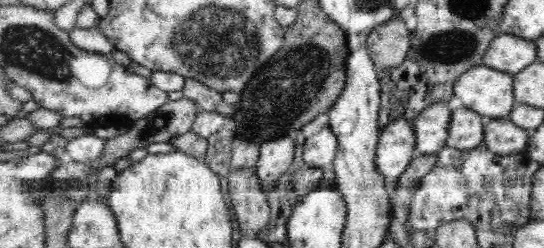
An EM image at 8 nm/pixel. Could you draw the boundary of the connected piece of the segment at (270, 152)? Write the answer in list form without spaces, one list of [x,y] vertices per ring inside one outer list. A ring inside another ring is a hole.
[[[287,134],[273,138],[260,145],[260,153],[256,162],[256,174],[262,182],[262,190],[269,192],[275,182],[291,166],[295,156],[295,143]]]

